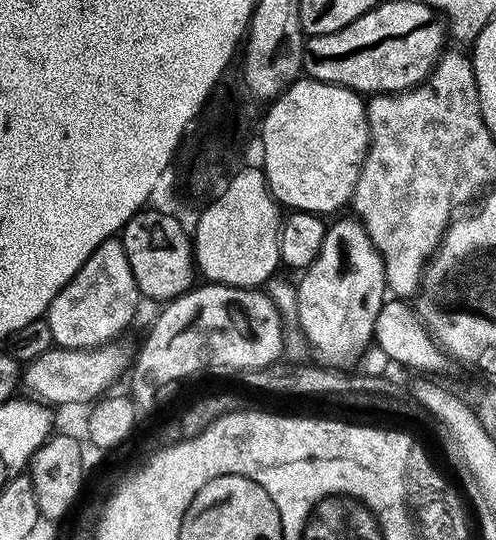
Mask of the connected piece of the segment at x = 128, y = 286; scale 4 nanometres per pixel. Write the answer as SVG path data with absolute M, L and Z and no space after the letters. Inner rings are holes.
M119 239L99 243L95 251L75 271L75 275L55 295L49 304L47 320L51 327L54 346L62 349L100 349L118 340L117 337L133 321L137 313L139 294L135 275L131 275L131 263L127 263L127 251Z

